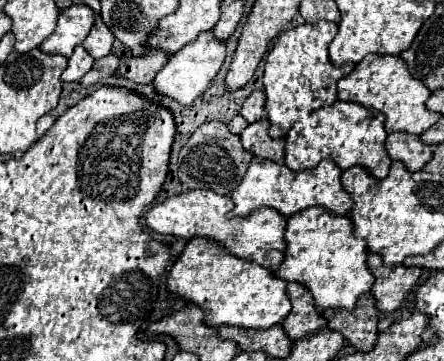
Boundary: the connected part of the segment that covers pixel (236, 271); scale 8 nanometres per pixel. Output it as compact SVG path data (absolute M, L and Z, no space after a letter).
M204 237L186 243L168 273L166 289L200 307L204 311L204 323L210 327L234 325L242 329L268 329L282 323L292 309L282 279L276 279L272 271L258 267L256 263L228 255L218 243Z

